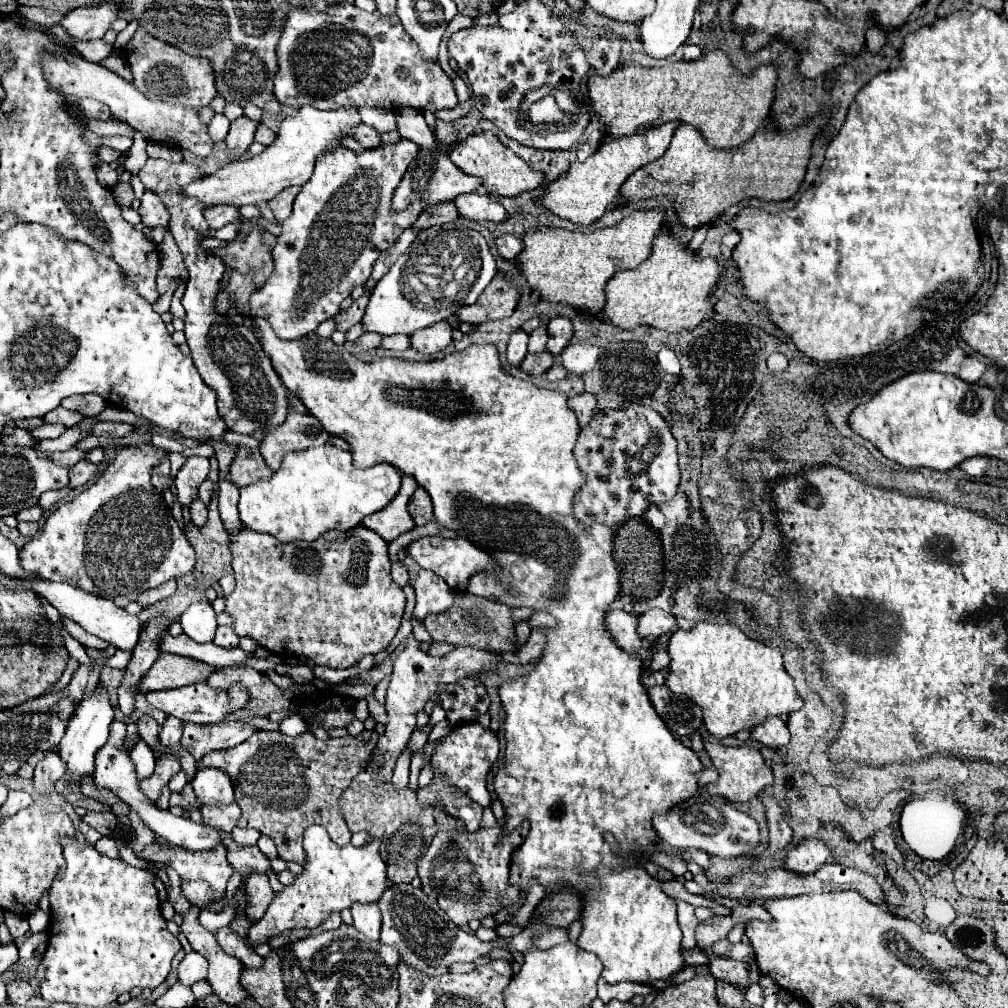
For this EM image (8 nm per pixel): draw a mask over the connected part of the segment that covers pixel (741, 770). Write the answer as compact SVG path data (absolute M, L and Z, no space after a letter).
M704 743L704 747L706 747L714 767L720 773L718 783L706 787L708 793L726 797L728 801L744 803L744 801L750 801L752 797L760 795L762 791L766 791L774 783L772 771L766 767L766 763L764 763L764 759L762 759L758 749L752 749L752 747L724 747L720 743Z

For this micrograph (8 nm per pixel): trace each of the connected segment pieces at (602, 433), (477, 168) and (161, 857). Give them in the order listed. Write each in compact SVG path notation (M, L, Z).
M632 405L626 411L606 411L596 413L586 429L578 435L574 445L574 457L578 461L580 471L586 475L584 485L574 497L574 517L590 527L592 523L602 523L610 529L616 529L630 517L640 517L650 505L660 505L670 501L680 483L678 455L676 455L676 439L672 437L668 423L650 407Z
M484 131L484 133L480 133L480 135L470 135L466 141L456 143L456 145L450 149L450 157L452 157L452 163L454 163L458 169L462 169L462 171L468 173L468 175L480 177L484 189L486 189L490 195L508 195L508 197L514 197L514 195L518 195L518 193L532 191L532 189L540 187L542 181L544 181L544 173L532 171L524 159L520 159L520 157L518 157L514 151L510 151L508 147L500 145L498 139L496 139L490 131Z
M160 843L148 845L146 851L140 855L146 861L168 865L178 871L178 875L186 881L190 879L202 879L210 883L212 893L224 895L226 883L230 875L234 873L228 859L226 859L226 847L220 845L214 851L188 851L182 847L164 847Z

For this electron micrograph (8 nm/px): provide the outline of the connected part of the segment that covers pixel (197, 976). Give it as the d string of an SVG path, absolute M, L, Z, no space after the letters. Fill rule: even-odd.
M196 951L186 953L186 957L180 961L178 965L178 981L182 985L194 985L196 981L204 981L208 975L208 963L206 959L202 959L202 955L198 955Z

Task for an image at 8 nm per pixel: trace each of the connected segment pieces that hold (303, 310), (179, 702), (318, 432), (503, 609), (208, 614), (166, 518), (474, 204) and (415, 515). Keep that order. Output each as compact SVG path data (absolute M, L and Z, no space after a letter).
M400 139L400 141L394 143L394 145L386 145L386 143L384 143L382 147L366 149L364 153L356 153L356 151L346 149L346 147L340 145L340 147L336 147L336 151L328 151L328 153L320 155L320 159L316 159L316 167L314 167L312 177L308 179L308 183L302 185L302 191L296 195L294 213L282 223L282 235L278 237L276 247L274 247L274 251L272 251L272 255L274 255L274 273L272 273L272 277L266 281L266 285L264 285L262 289L258 289L258 291L254 291L254 293L250 295L250 317L252 317L252 319L256 319L256 317L266 319L266 321L272 325L274 333L276 333L280 339L288 339L288 341L292 341L292 339L302 339L302 337L306 337L306 335L312 335L312 333L318 329L318 325L320 325L322 321L332 319L332 317L340 311L340 303L342 303L346 297L350 297L352 289L364 285L364 283L370 279L372 267L374 267L376 259L380 257L380 253L386 251L388 247L392 247L392 243L400 237L400 233L402 233L404 229L412 227L414 221L418 219L418 215L422 213L422 205L420 205L420 203L410 205L410 207L408 207L406 211L402 211L402 213L394 213L392 207L390 207L392 193L394 193L394 189L398 187L398 183L402 181L402 177L404 177L404 173L406 173L406 167L408 167L410 161L418 155L418 151L420 151L420 147L418 147L416 143L412 143L412 141L408 141L408 139Z
M194 683L163 691L148 691L148 703L164 712L192 723L220 723L228 715L230 697L206 683Z
M288 411L286 421L280 427L268 429L260 445L260 453L272 471L278 471L284 455L288 451L304 451L314 445L324 445L328 433L312 415L302 415L298 411Z
M458 593L456 603L448 611L426 615L422 623L434 641L446 641L454 647L476 647L494 653L514 653L516 635L512 609L492 599L476 597L470 593Z
M192 603L180 617L182 629L196 643L208 643L216 633L216 613L210 603Z
M152 443L116 449L114 457L108 461L108 467L98 477L98 481L66 505L60 505L56 511L52 511L52 515L44 523L44 529L22 547L22 569L40 575L40 579L68 583L104 599L112 599L116 607L124 607L130 601L136 601L142 591L154 589L168 579L178 579L186 573L192 573L196 563L194 549L184 537L176 519L172 517L170 507L160 505L162 495L154 489L150 481L152 469L166 457L168 451L164 451L162 447L154 447Z
M464 193L454 199L458 215L470 221L494 221L500 223L506 219L504 207L488 195L478 193Z
M418 487L414 491L414 495L410 497L410 501L408 501L408 513L412 515L412 519L414 519L416 525L424 525L424 523L428 523L428 521L434 519L430 495L422 487Z

